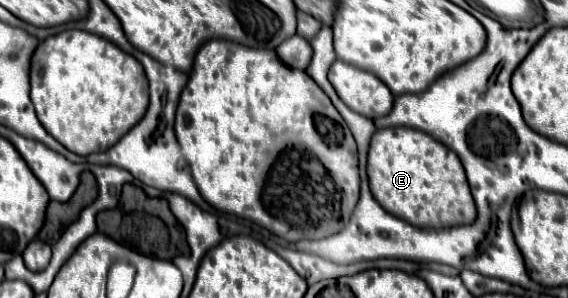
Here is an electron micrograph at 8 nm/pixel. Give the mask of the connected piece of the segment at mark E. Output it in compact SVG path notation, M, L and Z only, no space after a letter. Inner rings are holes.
M384 128L372 136L368 152L368 178L374 198L392 216L416 228L448 228L472 224L476 206L458 156L414 128Z

